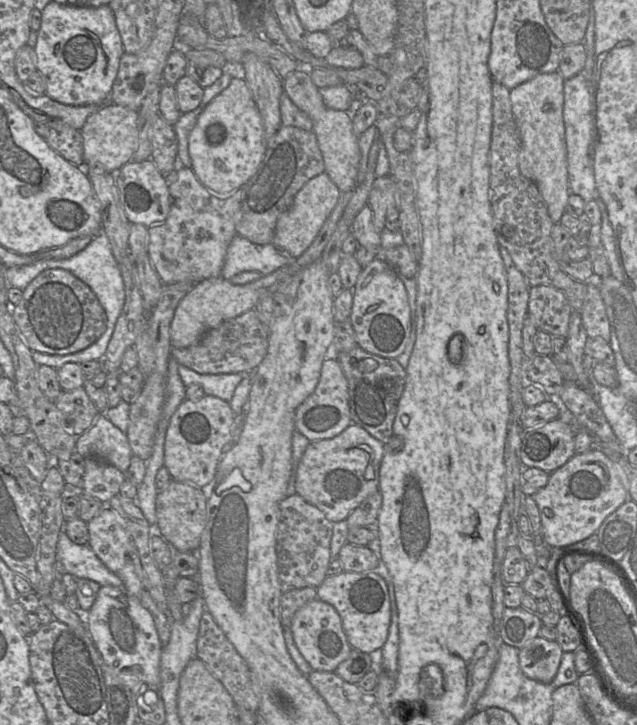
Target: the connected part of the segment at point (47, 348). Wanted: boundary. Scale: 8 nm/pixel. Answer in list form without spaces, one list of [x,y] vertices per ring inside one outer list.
[[[46,269],[23,290],[12,316],[22,338],[32,351],[66,355],[84,350],[105,332],[107,315],[92,289],[70,271]]]

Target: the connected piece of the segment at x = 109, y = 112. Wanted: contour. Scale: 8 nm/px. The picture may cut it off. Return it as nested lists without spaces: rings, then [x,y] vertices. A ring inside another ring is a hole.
[[[112,102],[97,109],[80,130],[83,138],[84,162],[87,166],[100,166],[110,173],[116,173],[126,163],[133,160],[138,146],[138,111]]]

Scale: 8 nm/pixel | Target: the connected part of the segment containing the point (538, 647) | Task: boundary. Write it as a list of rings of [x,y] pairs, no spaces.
[[[538,635],[519,649],[519,665],[528,678],[550,683],[558,671],[562,654],[563,650],[556,640]]]

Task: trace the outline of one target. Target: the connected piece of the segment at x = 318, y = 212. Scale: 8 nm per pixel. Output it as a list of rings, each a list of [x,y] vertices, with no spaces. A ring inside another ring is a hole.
[[[323,172],[309,181],[295,195],[291,205],[278,218],[272,244],[278,251],[287,252],[298,259],[313,243],[323,224],[335,208],[341,192]]]

